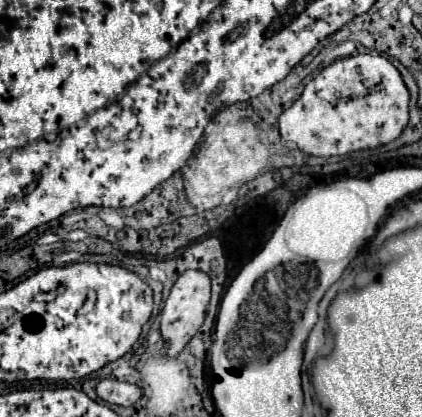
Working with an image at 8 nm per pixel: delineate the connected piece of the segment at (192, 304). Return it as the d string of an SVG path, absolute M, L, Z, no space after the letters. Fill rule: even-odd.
M185 270L183 274L179 274L161 310L161 334L169 356L177 356L193 338L193 334L201 328L209 298L211 298L211 284L209 276L203 270Z

